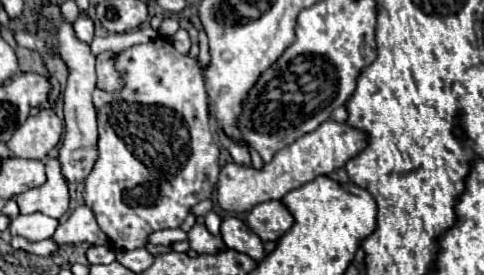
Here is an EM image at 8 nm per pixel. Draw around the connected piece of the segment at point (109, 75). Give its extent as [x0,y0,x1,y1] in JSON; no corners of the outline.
[97,51,123,91]

